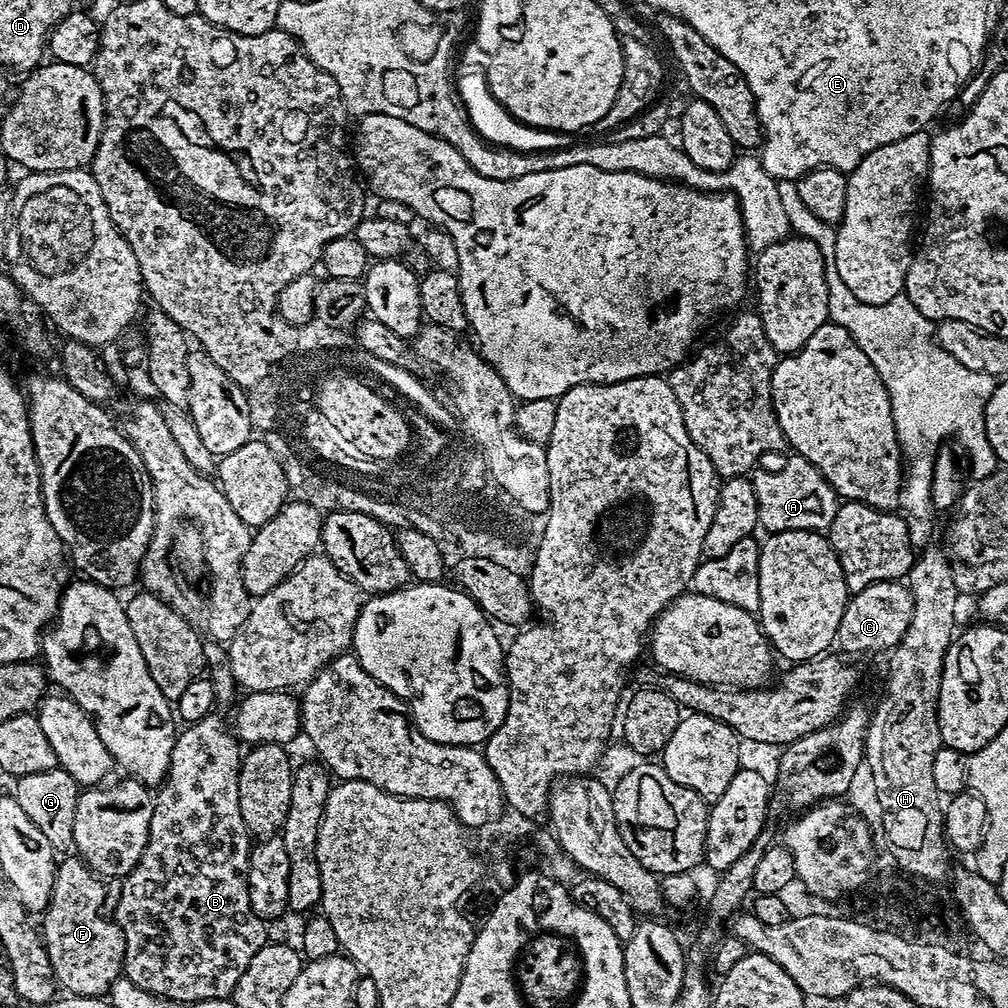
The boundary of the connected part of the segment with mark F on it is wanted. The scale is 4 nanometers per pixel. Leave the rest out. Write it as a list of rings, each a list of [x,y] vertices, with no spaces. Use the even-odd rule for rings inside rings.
[[[61,859],[56,866],[54,890],[48,903],[48,909],[42,914],[44,928],[42,939],[48,950],[52,974],[57,985],[65,993],[73,996],[107,997],[112,990],[112,984],[121,979],[124,970],[124,935],[115,919],[104,917],[104,884],[105,881],[97,876],[83,860]]]

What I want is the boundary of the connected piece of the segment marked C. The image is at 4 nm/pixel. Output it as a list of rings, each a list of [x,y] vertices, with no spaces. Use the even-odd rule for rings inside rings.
[[[883,580],[866,586],[866,590],[851,593],[836,635],[836,644],[841,648],[839,651],[887,653],[896,647],[902,634],[906,634],[906,626],[910,626],[910,614],[914,614],[914,602],[907,583]]]

